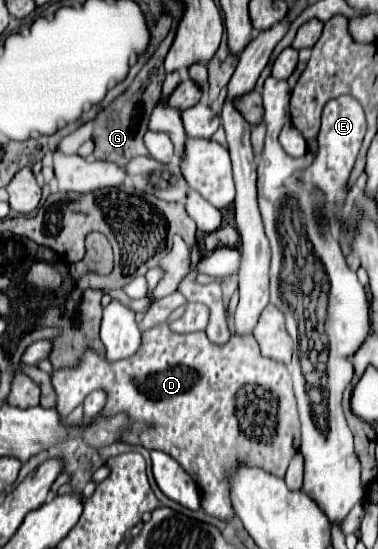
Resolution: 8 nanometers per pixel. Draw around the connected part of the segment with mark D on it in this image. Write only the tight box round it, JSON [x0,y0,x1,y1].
[50,324,300,522]

